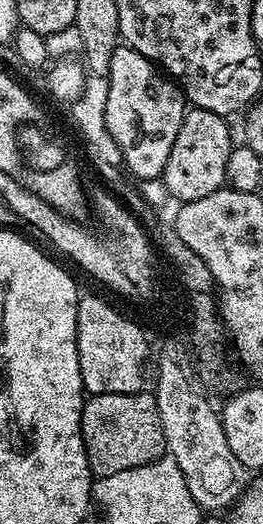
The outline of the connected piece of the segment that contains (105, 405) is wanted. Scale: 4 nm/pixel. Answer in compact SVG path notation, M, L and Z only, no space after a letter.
M149 390L89 396L81 411L81 437L89 459L89 471L97 478L155 463L167 452L157 399Z

